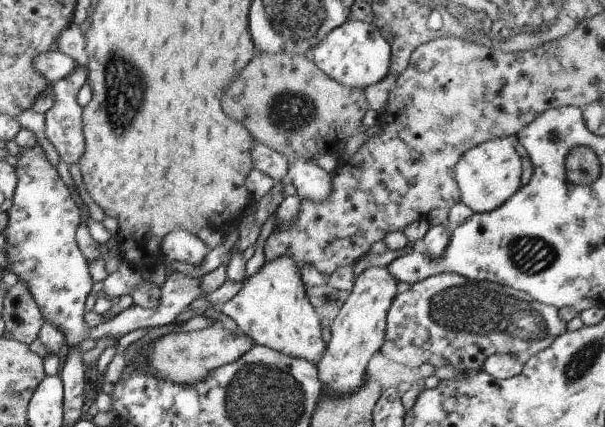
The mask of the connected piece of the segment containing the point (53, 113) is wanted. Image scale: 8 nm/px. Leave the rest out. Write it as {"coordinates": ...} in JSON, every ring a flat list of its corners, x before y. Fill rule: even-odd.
{"coordinates":[[76,65,74,70,60,79,53,85,54,104,52,108,45,112,45,137,55,146,60,161,67,162,70,166,72,163,78,163,79,158,85,149,85,138,83,135,83,107,78,105,76,96,80,92,80,88,84,86,84,82,89,77,89,70,82,66]]}

